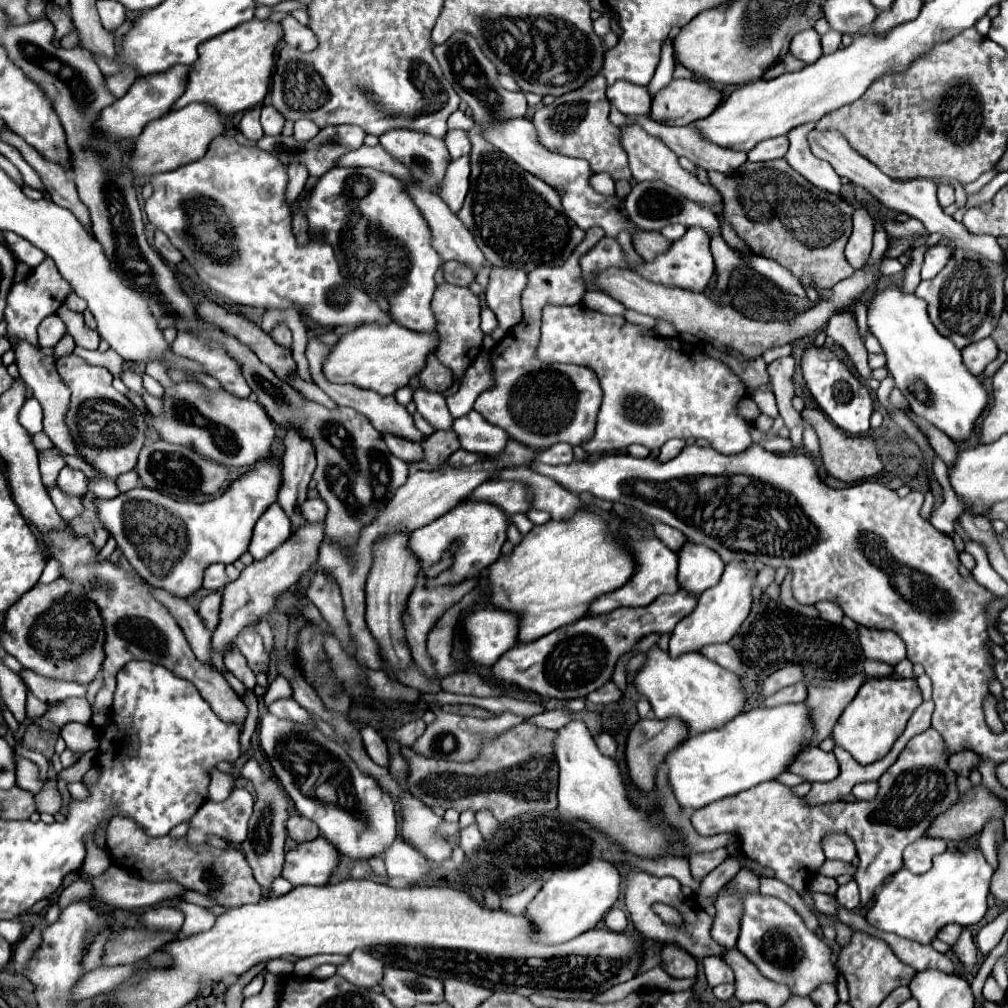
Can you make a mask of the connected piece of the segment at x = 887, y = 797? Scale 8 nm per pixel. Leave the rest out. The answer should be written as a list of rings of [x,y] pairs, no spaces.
[[[927,729],[909,739],[899,759],[883,773],[877,799],[809,805],[779,781],[765,781],[753,789],[695,811],[691,823],[701,835],[735,833],[749,859],[773,869],[775,877],[785,881],[797,893],[807,887],[809,879],[815,877],[823,863],[823,835],[831,831],[847,833],[853,837],[861,861],[854,880],[861,889],[861,909],[865,909],[883,879],[903,867],[903,849],[917,837],[923,837],[931,821],[957,803],[957,799],[957,773],[947,767],[945,741],[935,729]]]

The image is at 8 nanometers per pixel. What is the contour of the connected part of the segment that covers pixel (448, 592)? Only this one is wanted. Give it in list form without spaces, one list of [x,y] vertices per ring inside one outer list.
[[[483,573],[477,575],[477,577],[471,577],[471,579],[465,579],[457,585],[441,585],[441,587],[427,587],[425,583],[417,583],[411,591],[411,595],[407,597],[407,605],[405,605],[405,611],[403,611],[403,627],[405,627],[405,639],[407,643],[411,645],[411,655],[413,655],[413,661],[429,675],[429,677],[435,677],[435,669],[433,669],[433,661],[429,659],[427,651],[425,651],[425,639],[431,631],[431,627],[437,623],[437,619],[451,607],[455,605],[463,595],[467,595],[471,589],[475,589],[481,581]]]

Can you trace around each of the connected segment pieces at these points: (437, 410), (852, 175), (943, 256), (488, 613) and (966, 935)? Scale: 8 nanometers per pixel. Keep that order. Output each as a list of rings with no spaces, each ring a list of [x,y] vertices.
[[[417,379],[411,381],[413,389],[415,389],[415,405],[417,411],[423,415],[423,419],[435,427],[437,431],[449,431],[453,425],[453,417],[449,415],[449,409],[445,405],[445,397],[439,393],[427,393],[423,389],[419,389]]]
[[[813,129],[809,133],[809,145],[811,145],[813,155],[819,157],[819,159],[825,159],[827,163],[831,163],[831,167],[835,169],[835,173],[839,177],[847,177],[855,185],[865,187],[887,209],[893,209],[893,211],[899,211],[899,213],[907,213],[907,215],[919,219],[925,225],[927,233],[939,233],[939,235],[951,239],[953,245],[965,247],[965,251],[979,253],[985,259],[989,259],[991,263],[997,263],[997,265],[1005,263],[1005,253],[999,247],[995,237],[991,237],[991,235],[973,235],[973,233],[969,233],[965,229],[963,223],[957,223],[953,217],[943,213],[943,209],[941,209],[941,205],[937,201],[937,185],[935,185],[935,181],[931,181],[931,179],[897,181],[897,179],[887,177],[869,159],[865,159],[863,155],[857,155],[857,151],[853,151],[853,147],[849,147],[849,141],[841,133],[837,133],[837,131],[817,131],[817,129]]]
[[[939,243],[939,245],[929,247],[927,253],[925,253],[925,263],[923,263],[923,269],[921,269],[921,279],[925,279],[925,281],[933,279],[945,267],[945,263],[949,261],[949,255],[953,255],[953,249],[949,245]]]
[[[479,609],[465,619],[465,631],[469,635],[469,657],[475,665],[493,665],[505,651],[517,645],[521,615],[505,609]]]
[[[967,927],[961,931],[961,939],[957,939],[953,951],[967,969],[973,969],[973,965],[977,963],[977,947],[973,941],[973,933]]]

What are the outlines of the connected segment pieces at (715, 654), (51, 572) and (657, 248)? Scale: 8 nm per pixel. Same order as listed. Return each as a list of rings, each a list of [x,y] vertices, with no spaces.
[[[719,643],[719,645],[705,647],[705,649],[701,649],[701,653],[703,653],[705,657],[709,657],[711,661],[719,663],[721,667],[725,667],[725,669],[737,673],[737,675],[743,673],[743,667],[741,667],[741,661],[739,661],[735,649],[733,649],[731,645],[727,645],[727,643]]]
[[[51,558],[47,561],[43,573],[39,579],[39,583],[48,584],[60,576],[60,564],[55,559]]]
[[[639,229],[637,235],[633,235],[633,249],[645,259],[651,261],[655,255],[663,253],[665,247],[669,247],[671,241],[667,241],[659,231],[643,231]]]

